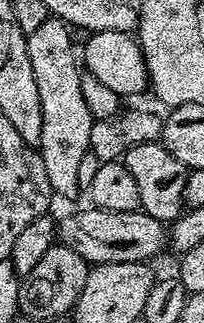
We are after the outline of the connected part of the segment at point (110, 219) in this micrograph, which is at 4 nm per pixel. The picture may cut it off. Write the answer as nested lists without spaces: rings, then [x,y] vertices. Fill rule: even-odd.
[[[95,207],[80,209],[58,221],[59,244],[78,251],[89,266],[106,263],[151,262],[166,249],[165,222],[154,219],[142,211],[106,211]]]

